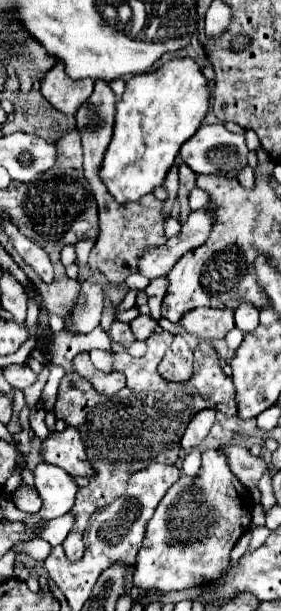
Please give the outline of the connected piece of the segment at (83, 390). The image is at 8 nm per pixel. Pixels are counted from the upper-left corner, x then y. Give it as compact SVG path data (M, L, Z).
M163 330L160 334L154 332L146 340L148 354L144 358L132 358L128 352L114 354L114 366L126 376L126 388L110 398L98 394L94 386L90 386L78 374L66 374L60 380L54 414L56 418L62 418L68 426L74 426L82 432L86 440L88 462L96 470L96 476L90 478L90 484L78 490L76 504L72 508L72 512L76 514L76 522L68 538L64 540L66 556L72 562L80 560L84 554L82 534L92 512L120 498L126 490L126 482L136 470L142 470L152 462L174 464L180 452L180 438L184 434L184 428L200 410L212 408L224 412L226 416L238 414L238 406L234 406L232 378L222 372L218 354L212 346L198 344L194 348L194 374L184 384L168 384L158 374L156 368L172 341L173 335L168 331Z

